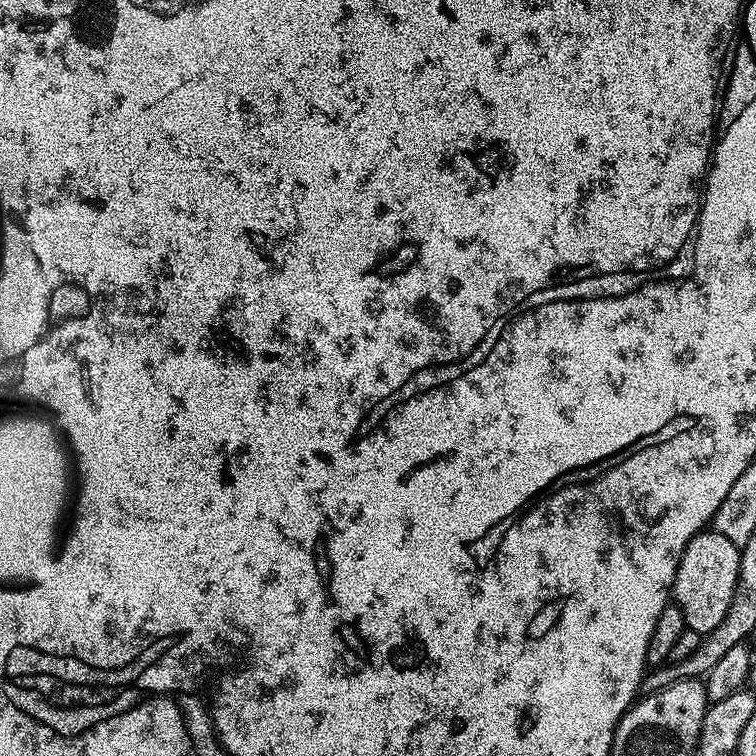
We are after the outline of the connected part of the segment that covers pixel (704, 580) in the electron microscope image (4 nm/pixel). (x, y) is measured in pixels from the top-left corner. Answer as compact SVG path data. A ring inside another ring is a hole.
M705 530L688 543L678 562L672 583L671 599L682 610L684 627L690 632L705 634L723 622L734 598L739 576L741 549L715 530Z

